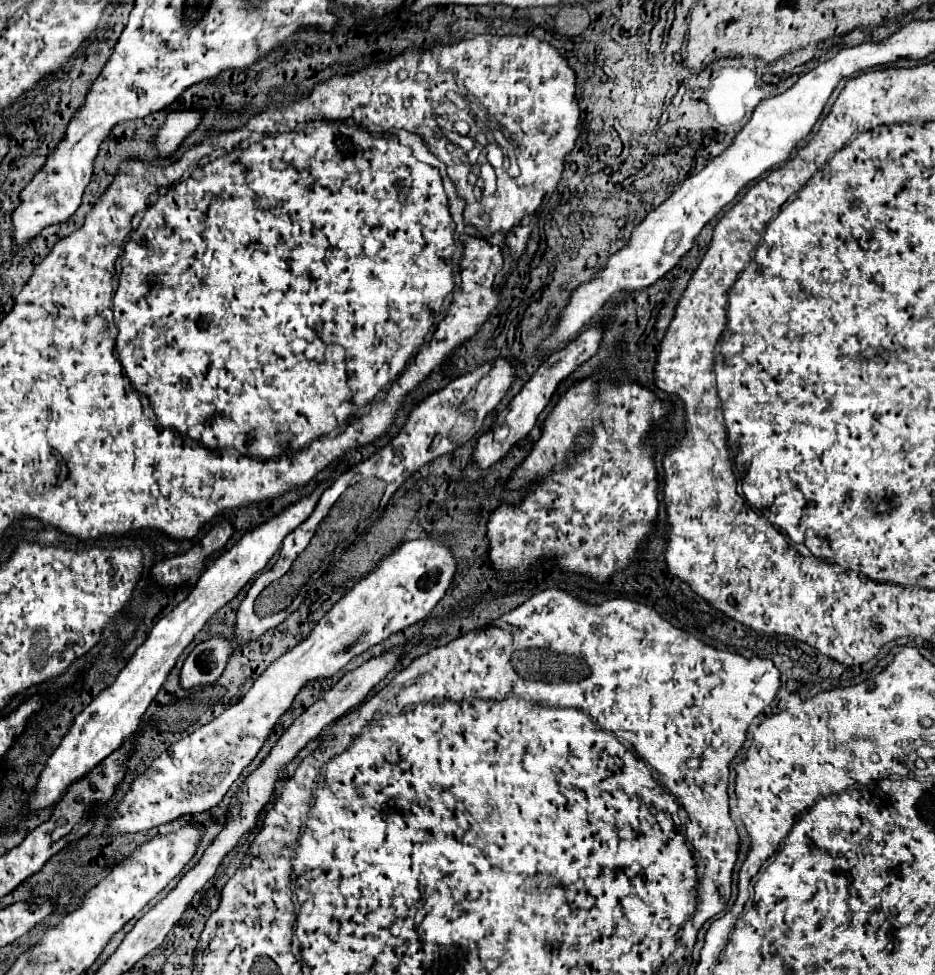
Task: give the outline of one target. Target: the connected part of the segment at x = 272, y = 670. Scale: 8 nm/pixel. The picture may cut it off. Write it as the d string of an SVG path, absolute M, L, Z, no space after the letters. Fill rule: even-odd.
M410 540L402 544L394 554L384 558L376 570L372 570L362 582L358 582L344 598L340 598L332 610L326 612L326 616L316 624L316 628L310 632L310 636L294 646L290 652L280 656L276 662L272 662L252 684L252 688L246 692L246 696L230 706L226 712L222 712L216 720L210 724L204 724L194 734L184 736L182 740L174 742L162 756L158 756L152 766L140 774L134 782L130 792L124 796L124 800L118 804L116 812L112 814L112 832L140 832L148 830L166 822L172 822L180 816L196 816L202 814L224 798L228 788L234 784L234 780L242 774L242 770L254 760L282 714L292 706L296 694L312 680L318 678L330 678L340 668L344 668L354 656L366 652L370 646L382 642L390 634L404 630L412 626L414 622L426 618L432 608L438 604L438 600L448 590L452 576L456 570L456 562L448 550L446 544L426 540Z

